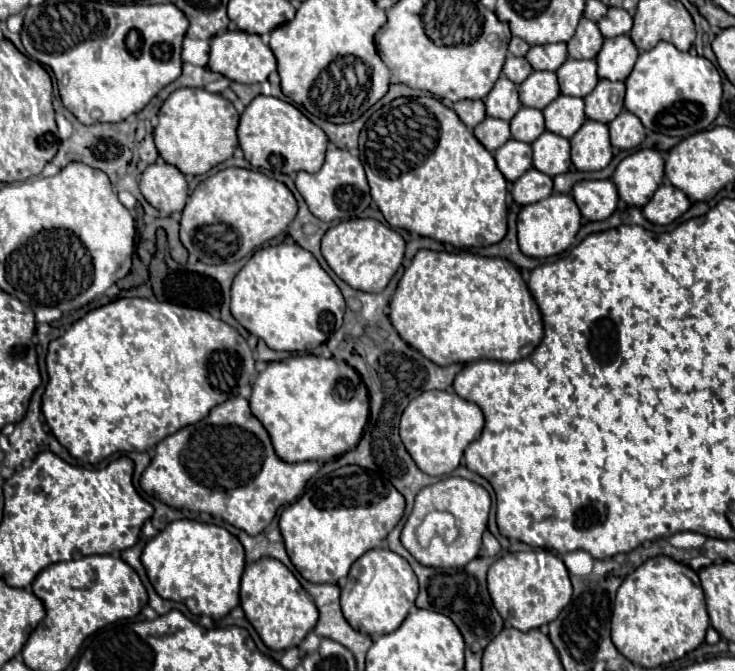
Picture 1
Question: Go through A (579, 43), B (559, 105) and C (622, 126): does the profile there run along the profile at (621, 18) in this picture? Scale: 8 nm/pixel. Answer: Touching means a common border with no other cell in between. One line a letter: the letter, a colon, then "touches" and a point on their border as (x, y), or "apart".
A: touches (599, 30)
B: apart
C: apart

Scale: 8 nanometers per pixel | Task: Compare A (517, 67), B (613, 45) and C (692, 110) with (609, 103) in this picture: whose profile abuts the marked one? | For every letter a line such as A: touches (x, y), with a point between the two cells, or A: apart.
A: apart
B: touches (612, 80)
C: touches (624, 96)

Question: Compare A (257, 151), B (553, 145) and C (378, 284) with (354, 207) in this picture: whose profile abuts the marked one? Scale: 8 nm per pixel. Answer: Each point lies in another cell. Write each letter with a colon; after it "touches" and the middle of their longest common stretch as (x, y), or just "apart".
A: touches (319, 169)
B: apart
C: touches (350, 218)

